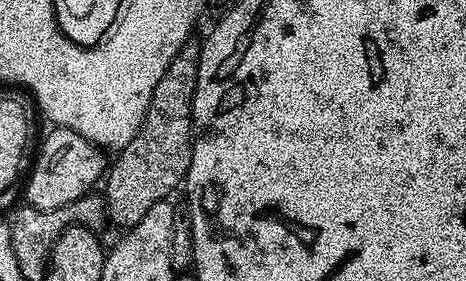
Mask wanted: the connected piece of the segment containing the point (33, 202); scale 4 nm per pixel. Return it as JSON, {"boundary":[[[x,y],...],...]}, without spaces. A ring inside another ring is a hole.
{"boundary":[[[56,127],[44,139],[36,164],[32,167],[32,180],[22,195],[28,199],[27,206],[34,209],[62,209],[78,201],[101,182],[106,171],[105,152],[86,137],[74,133],[69,127]]]}

